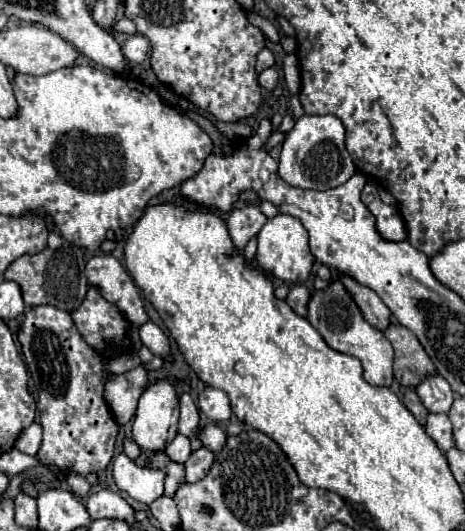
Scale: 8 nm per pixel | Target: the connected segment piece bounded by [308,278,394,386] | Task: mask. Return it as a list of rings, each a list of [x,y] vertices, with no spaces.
[[[340,278],[330,282],[324,290],[318,290],[312,294],[308,302],[308,322],[320,332],[320,336],[330,348],[356,356],[362,362],[366,382],[374,386],[392,384],[392,360],[394,360],[392,344],[386,340],[386,336],[380,330],[376,330],[362,318],[360,308],[352,300],[350,292],[344,288]]]

